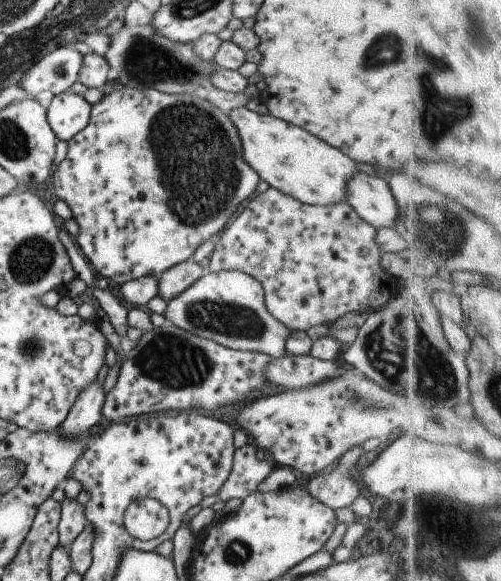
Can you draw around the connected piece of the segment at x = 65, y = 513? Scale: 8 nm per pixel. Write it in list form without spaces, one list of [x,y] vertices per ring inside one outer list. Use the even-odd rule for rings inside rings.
[[[65,497],[60,503],[62,509],[58,524],[59,544],[69,550],[73,539],[85,528],[88,520],[84,506],[75,499],[69,500]]]

